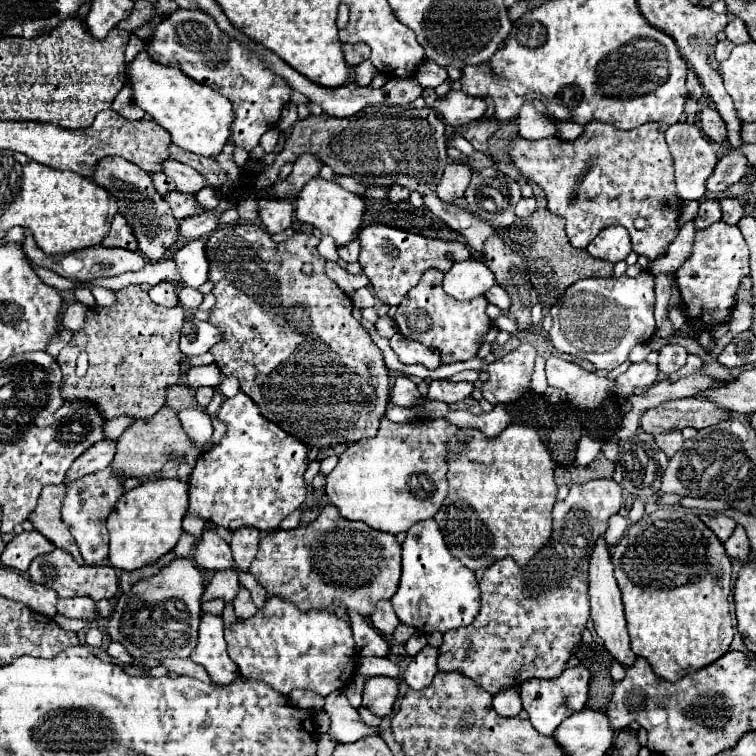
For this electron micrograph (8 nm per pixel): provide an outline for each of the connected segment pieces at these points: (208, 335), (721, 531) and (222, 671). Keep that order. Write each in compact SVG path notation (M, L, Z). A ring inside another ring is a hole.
M186 317L180 331L180 351L188 357L208 353L212 345L222 341L222 331L208 321L198 321L196 317Z
M700 515L702 523L714 531L714 535L724 543L736 529L736 521L726 515Z
M204 613L200 623L200 639L190 655L194 663L202 665L208 671L212 683L216 685L228 685L239 676L237 666L226 653L227 643L222 627L224 621L220 615Z

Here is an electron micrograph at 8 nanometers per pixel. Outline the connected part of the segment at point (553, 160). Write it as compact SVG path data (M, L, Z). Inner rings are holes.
M592 121L574 141L560 137L526 141L516 137L510 147L510 163L526 181L542 187L548 211L566 219L566 233L576 249L586 249L604 225L622 225L630 233L632 251L654 261L668 253L670 243L678 235L682 199L674 185L672 153L664 133L658 131L658 123L620 131L608 123ZM582 169L588 169L588 173L580 179ZM574 187L580 189L576 201L572 201ZM636 217L646 219L644 231L634 227Z

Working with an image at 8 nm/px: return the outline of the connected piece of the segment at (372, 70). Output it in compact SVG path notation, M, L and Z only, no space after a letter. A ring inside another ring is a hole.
M370 61L360 63L354 71L356 71L356 83L360 83L360 85L370 85L372 77L376 75L376 67Z

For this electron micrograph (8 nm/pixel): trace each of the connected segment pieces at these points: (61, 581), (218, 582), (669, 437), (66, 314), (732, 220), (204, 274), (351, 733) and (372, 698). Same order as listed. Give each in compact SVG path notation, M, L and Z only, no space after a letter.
M54 549L48 555L40 555L32 561L28 575L34 583L46 585L58 593L58 597L90 597L90 599L112 599L118 591L116 571L108 565L78 565L66 551Z
M234 567L224 569L224 571L216 571L212 575L212 581L206 585L202 602L210 601L210 599L218 599L222 597L224 601L234 601L238 595L238 571Z
M672 431L672 433L664 433L664 435L656 435L654 437L658 447L668 455L668 457L674 457L676 451L682 449L682 443L684 443L684 437L680 431Z
M72 303L72 305L68 305L68 309L62 311L60 325L68 331L78 331L84 325L84 317L86 317L86 305Z
M722 199L722 221L728 225L738 225L738 221L744 217L744 207L738 199Z
M194 239L182 249L176 251L176 265L182 275L182 285L200 287L208 281L208 257L206 257L208 239Z
M336 691L336 693L326 697L324 711L332 719L330 735L334 739L338 739L340 743L354 743L354 741L358 741L362 737L380 733L376 727L368 727L360 719L358 711L348 703L348 699L346 699L346 695L342 691Z
M370 677L364 685L362 705L374 715L386 717L392 713L398 697L398 681L392 677Z

